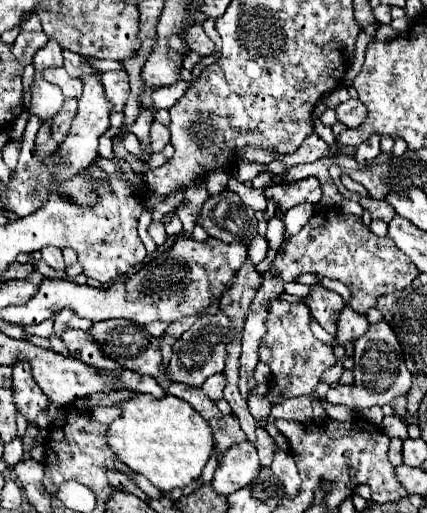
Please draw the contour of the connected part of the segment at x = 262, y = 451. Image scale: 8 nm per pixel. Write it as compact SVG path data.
M259 426L259 428L257 428L257 452L259 452L261 466L265 466L265 468L271 466L277 448L279 448L279 446L277 446L275 438L273 438L263 426Z

